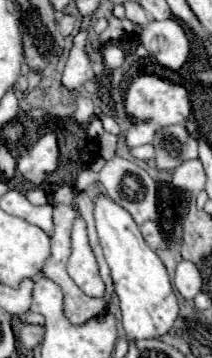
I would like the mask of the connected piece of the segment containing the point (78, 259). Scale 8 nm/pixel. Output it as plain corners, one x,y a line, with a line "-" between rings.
77,216
73,222
73,252
69,256
67,270
73,282
87,296
93,296
93,298
105,296
105,284
99,276
95,254
87,242
87,224
81,216

